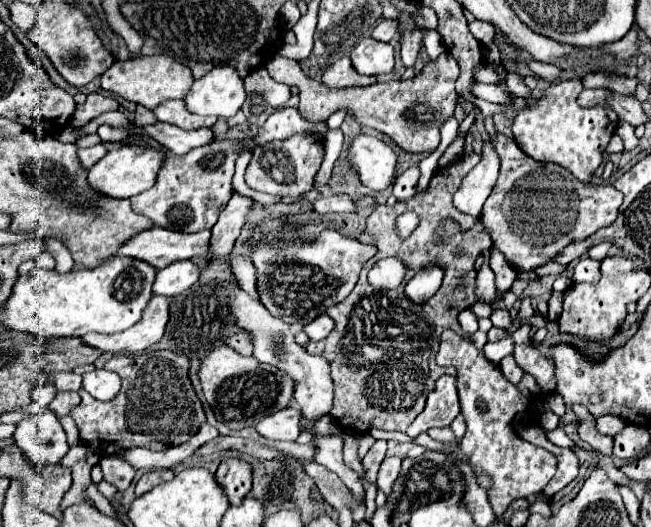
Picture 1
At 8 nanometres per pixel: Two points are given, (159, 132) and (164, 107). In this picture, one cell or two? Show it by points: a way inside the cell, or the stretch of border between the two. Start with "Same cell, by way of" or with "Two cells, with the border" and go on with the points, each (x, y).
Two cells, with the border (158, 121), (164, 122), (166, 123), (166, 125), (176, 126), (178, 127), (178, 129), (188, 131), (198, 130), (201, 129), (203, 126)

